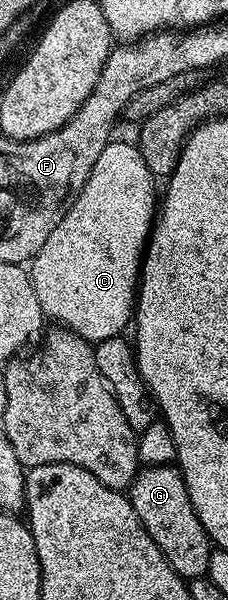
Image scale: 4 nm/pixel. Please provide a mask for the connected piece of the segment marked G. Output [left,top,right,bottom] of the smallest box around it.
[128,467,212,582]

